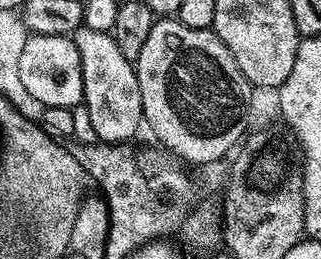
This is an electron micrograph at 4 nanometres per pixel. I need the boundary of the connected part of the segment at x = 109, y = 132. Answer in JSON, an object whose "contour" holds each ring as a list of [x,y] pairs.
{"contour":[[[85,27],[72,35],[74,45],[80,51],[82,64],[82,100],[92,119],[98,141],[102,143],[126,143],[144,125],[140,83],[135,62],[124,59],[120,47],[116,47],[113,32],[92,31]]]}

